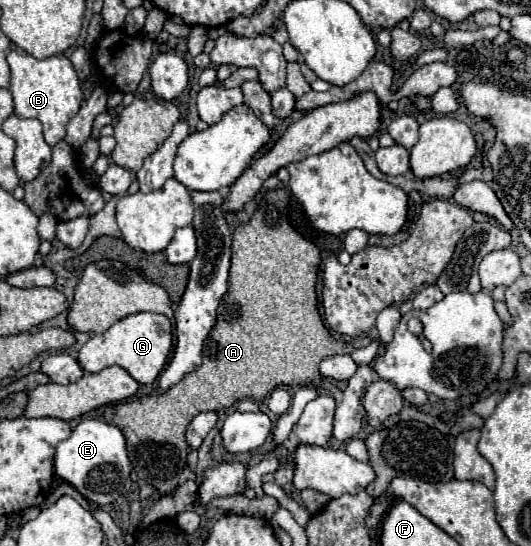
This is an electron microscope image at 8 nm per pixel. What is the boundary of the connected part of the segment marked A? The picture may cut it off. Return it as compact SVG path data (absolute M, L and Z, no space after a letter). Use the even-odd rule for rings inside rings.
M284 188L268 190L248 224L234 230L232 240L232 266L228 292L224 294L218 306L218 320L210 338L204 346L202 366L182 378L168 392L158 396L144 396L134 402L112 404L104 410L104 420L108 424L118 426L126 436L128 458L136 470L136 474L150 482L160 496L172 496L178 488L178 478L186 468L188 444L186 444L186 428L192 418L200 412L218 412L222 408L230 408L234 402L252 398L266 398L276 386L318 386L322 382L322 374L318 370L320 362L334 354L352 354L360 344L348 344L336 340L328 328L324 326L318 314L316 300L316 272L320 266L320 250L300 236L288 224L288 200L290 192Z

